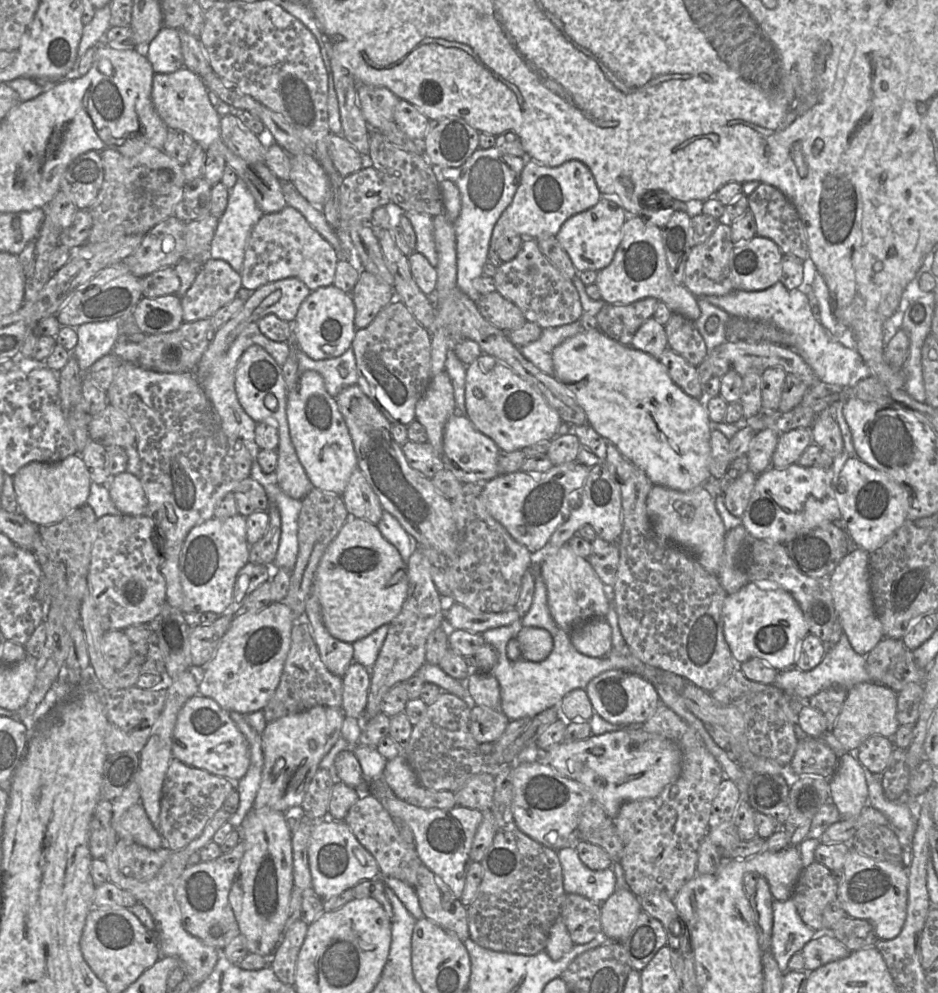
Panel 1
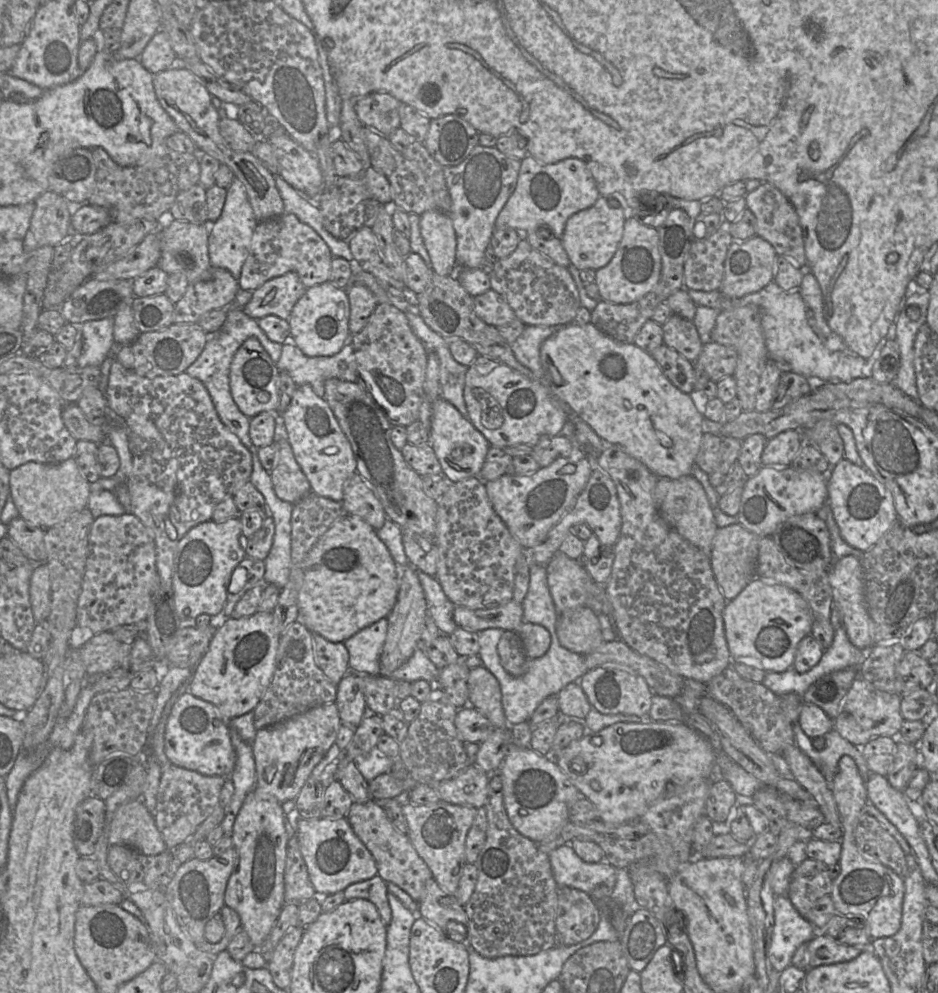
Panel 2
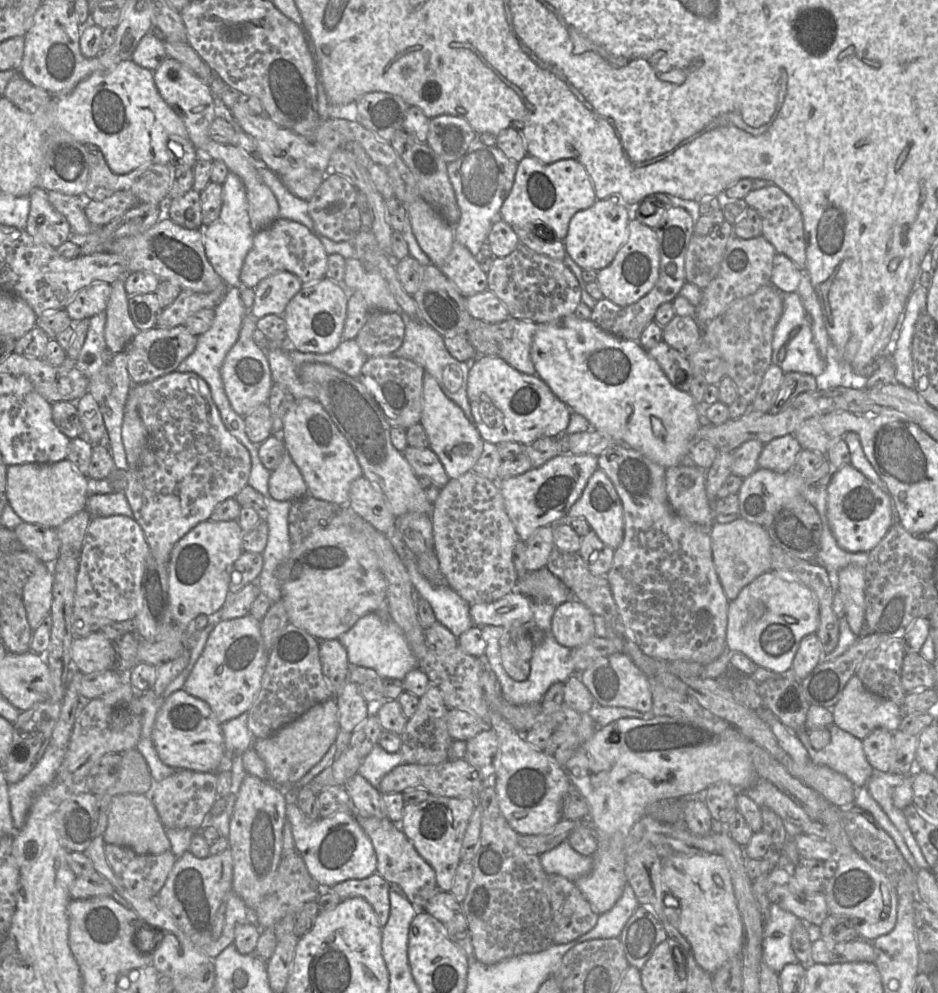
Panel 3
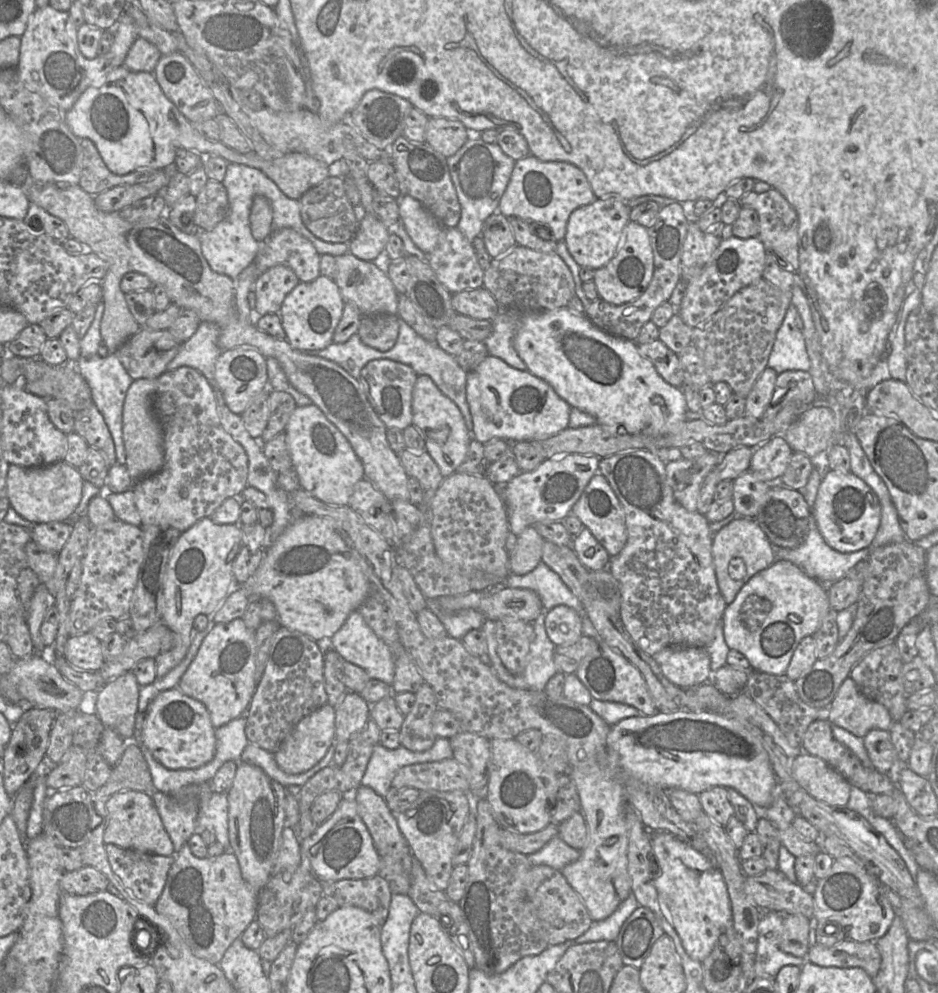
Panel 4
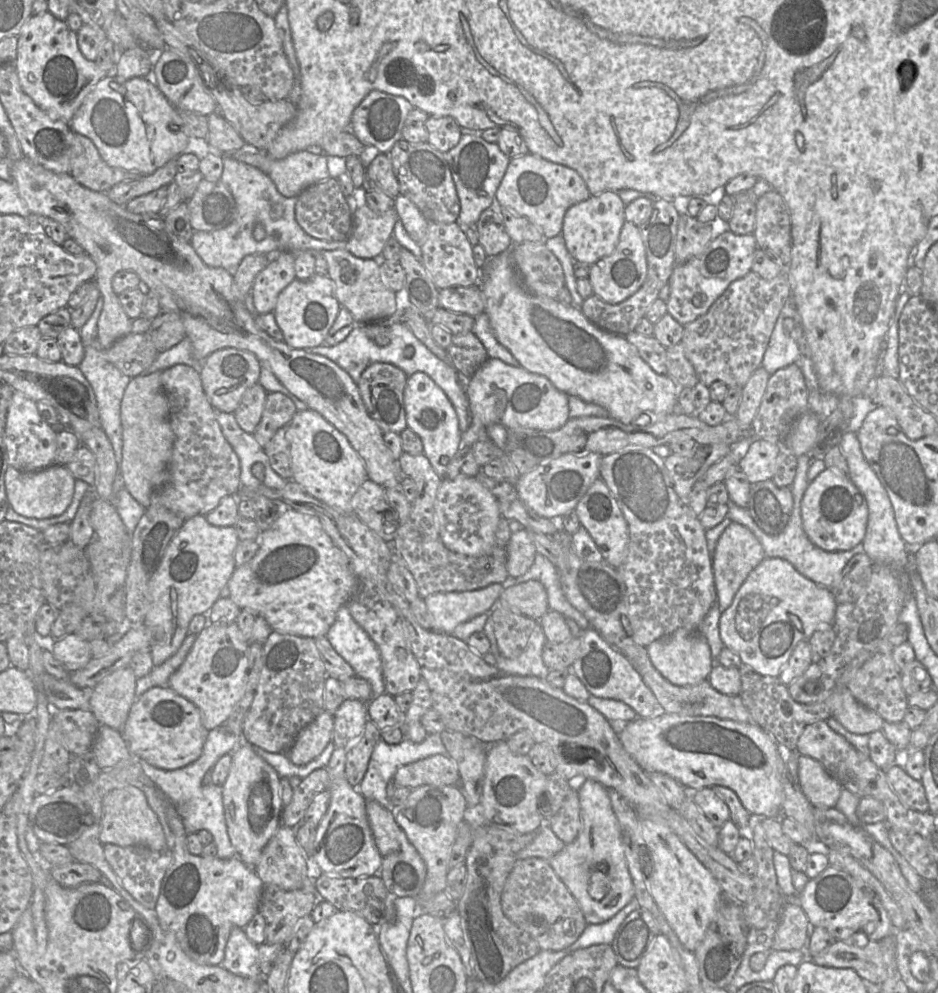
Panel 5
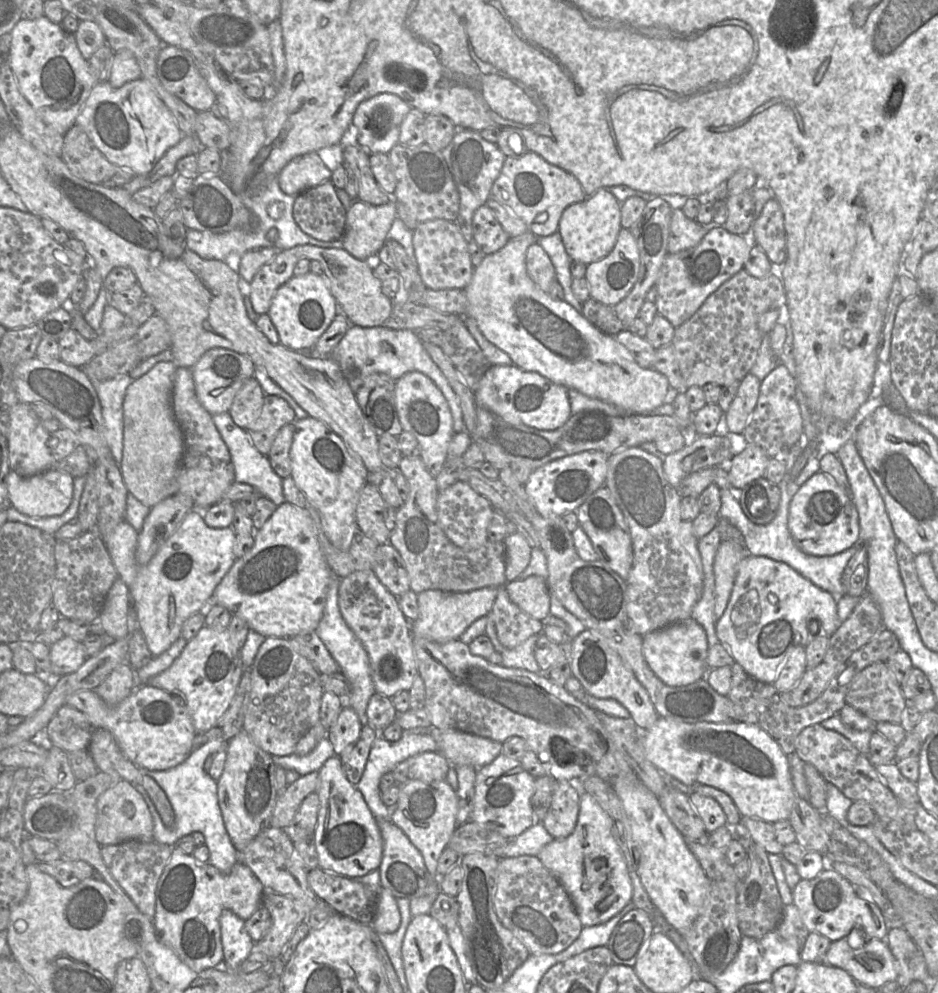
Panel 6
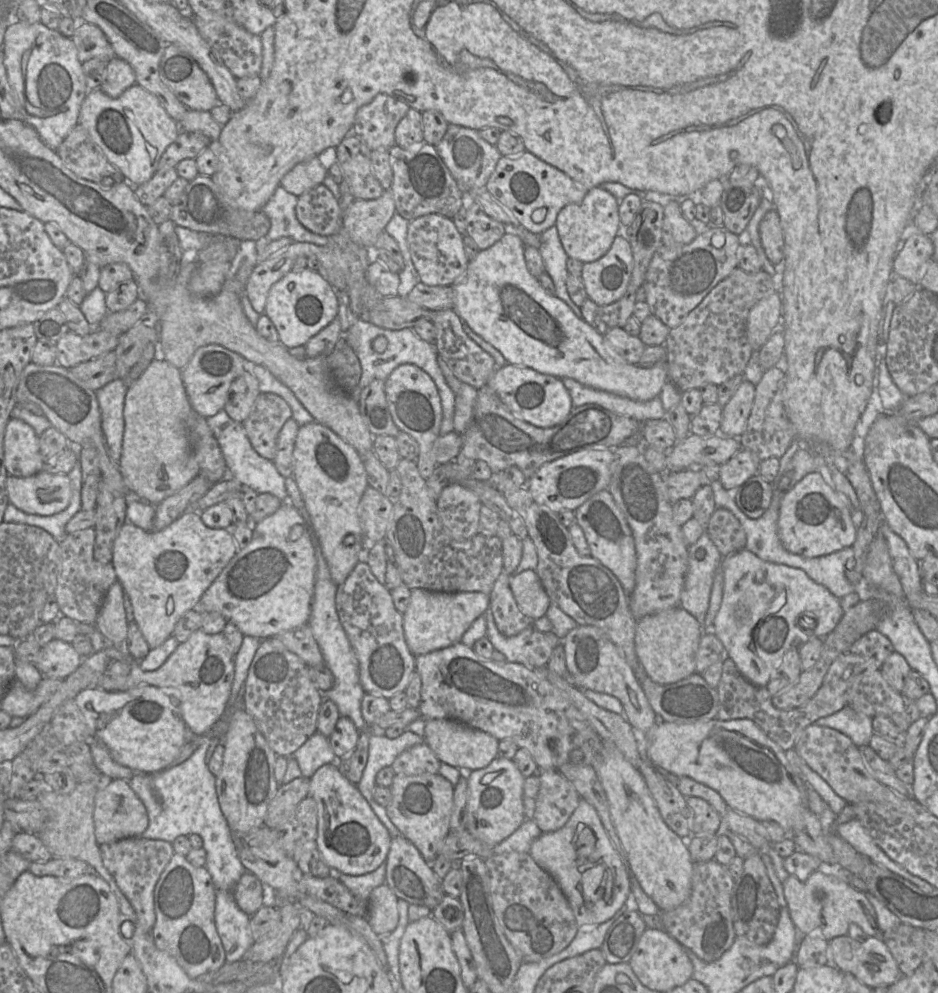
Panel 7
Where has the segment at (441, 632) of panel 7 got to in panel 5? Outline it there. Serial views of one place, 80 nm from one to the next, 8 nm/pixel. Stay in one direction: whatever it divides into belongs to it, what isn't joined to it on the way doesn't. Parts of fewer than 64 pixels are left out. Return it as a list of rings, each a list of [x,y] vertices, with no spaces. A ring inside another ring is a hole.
[[[503,585],[464,592],[439,592],[424,599],[430,616],[430,630],[451,634],[461,623],[490,613],[498,602]]]

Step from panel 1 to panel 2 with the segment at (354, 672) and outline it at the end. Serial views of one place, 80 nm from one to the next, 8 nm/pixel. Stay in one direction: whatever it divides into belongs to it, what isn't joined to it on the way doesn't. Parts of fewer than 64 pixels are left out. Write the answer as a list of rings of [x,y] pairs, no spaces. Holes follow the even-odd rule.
[[[349,671],[337,686],[335,702],[342,724],[356,729],[369,714],[364,695],[363,675]]]

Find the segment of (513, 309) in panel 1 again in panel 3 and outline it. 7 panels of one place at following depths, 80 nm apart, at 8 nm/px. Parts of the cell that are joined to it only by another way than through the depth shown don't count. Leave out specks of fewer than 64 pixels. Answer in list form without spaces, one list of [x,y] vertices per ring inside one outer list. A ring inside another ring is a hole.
[[[489,289],[466,298],[469,314],[487,323],[500,323],[510,318],[503,302]]]

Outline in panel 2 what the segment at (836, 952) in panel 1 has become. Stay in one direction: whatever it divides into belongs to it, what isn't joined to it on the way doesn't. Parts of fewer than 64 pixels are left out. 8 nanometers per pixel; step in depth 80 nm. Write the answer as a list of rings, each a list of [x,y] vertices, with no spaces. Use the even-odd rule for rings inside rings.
[[[819,929],[819,934],[807,943],[808,968],[850,961],[863,949],[865,948],[840,944]]]

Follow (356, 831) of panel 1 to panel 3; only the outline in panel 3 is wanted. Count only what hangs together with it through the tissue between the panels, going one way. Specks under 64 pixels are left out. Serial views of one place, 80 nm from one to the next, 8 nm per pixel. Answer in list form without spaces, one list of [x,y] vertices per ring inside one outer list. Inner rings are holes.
[[[356,816],[356,818],[373,844],[377,856],[376,872],[391,886],[400,887],[405,897],[414,906],[424,909],[437,891],[440,890],[437,886],[436,874],[433,868],[417,852],[398,824],[390,821],[387,817]]]

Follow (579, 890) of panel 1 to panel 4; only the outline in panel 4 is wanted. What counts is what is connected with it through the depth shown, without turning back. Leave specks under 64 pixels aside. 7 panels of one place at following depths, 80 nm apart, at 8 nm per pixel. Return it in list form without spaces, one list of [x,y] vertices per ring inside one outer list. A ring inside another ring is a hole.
[[[555,836],[539,851],[527,856],[532,865],[546,865],[561,871],[580,857],[580,851],[567,845],[560,836]]]

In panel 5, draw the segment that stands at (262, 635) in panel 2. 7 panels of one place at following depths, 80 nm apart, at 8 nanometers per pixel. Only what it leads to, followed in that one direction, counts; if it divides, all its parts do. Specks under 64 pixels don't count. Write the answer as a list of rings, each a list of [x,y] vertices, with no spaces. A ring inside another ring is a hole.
[[[236,622],[226,625],[208,623],[197,634],[196,640],[182,665],[172,674],[168,688],[192,702],[200,711],[204,728],[211,731],[220,727],[231,715],[236,704],[241,700],[247,685],[248,649],[250,641],[245,641]]]

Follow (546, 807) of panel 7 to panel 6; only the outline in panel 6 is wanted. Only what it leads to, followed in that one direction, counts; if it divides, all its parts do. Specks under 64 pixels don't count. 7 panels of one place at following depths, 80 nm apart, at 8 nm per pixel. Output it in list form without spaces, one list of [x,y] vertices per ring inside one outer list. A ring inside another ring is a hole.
[[[557,780],[552,802],[542,824],[554,839],[564,839],[574,831],[579,813],[579,792],[568,781]]]

